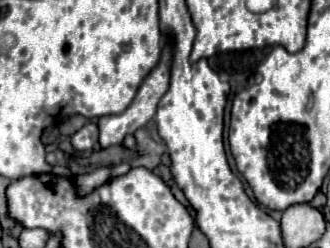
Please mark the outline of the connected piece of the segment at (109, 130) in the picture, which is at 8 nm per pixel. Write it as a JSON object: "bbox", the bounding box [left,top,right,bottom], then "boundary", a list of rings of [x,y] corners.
{"bbox":[97,46,171,148],"boundary":[[[163,46],[163,56],[157,68],[143,80],[133,102],[123,114],[103,116],[97,120],[99,126],[99,146],[109,148],[113,144],[123,144],[127,134],[133,134],[141,126],[145,126],[157,110],[161,96],[169,86],[169,66],[171,66],[171,46]]]}

